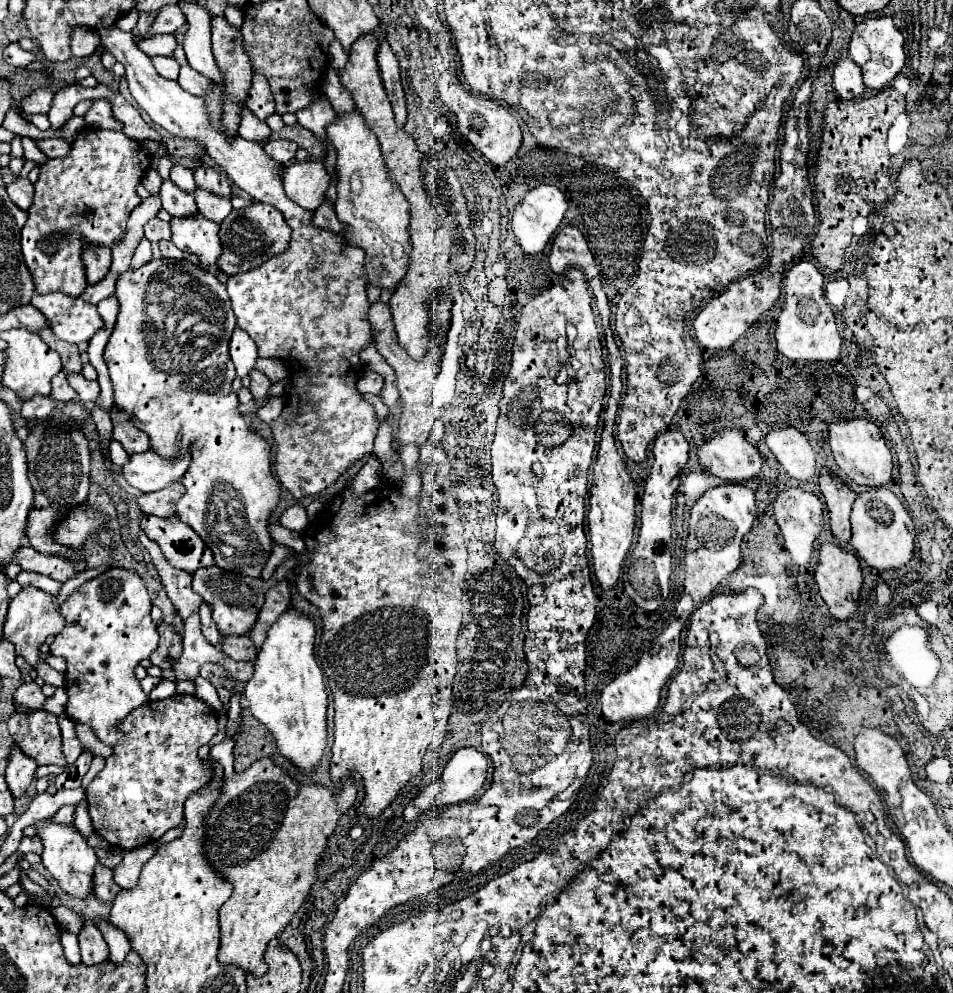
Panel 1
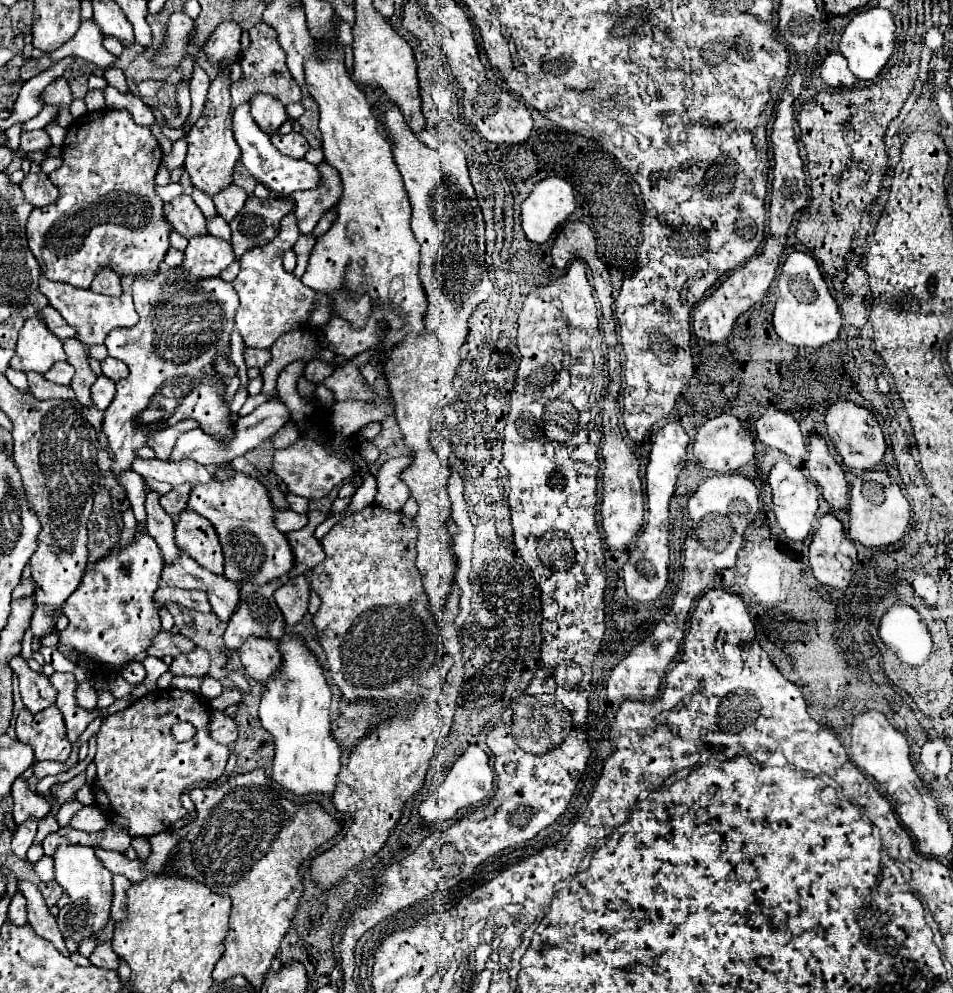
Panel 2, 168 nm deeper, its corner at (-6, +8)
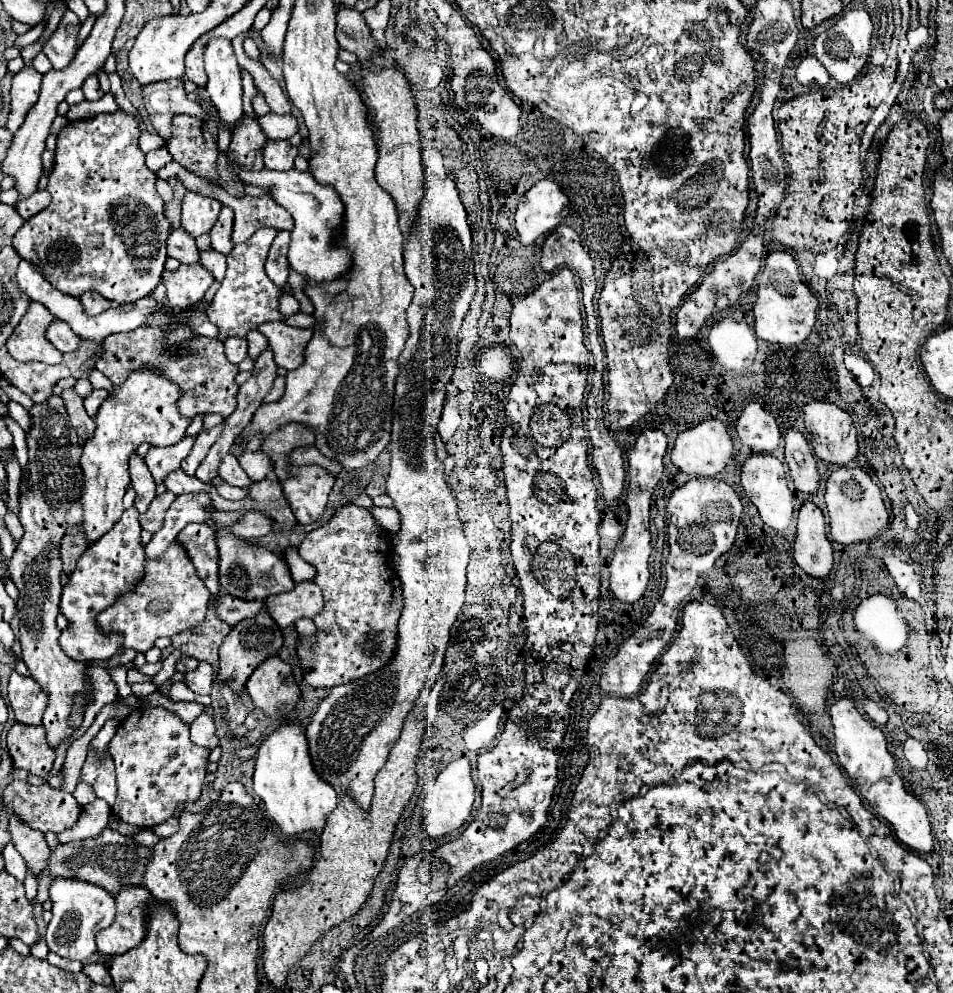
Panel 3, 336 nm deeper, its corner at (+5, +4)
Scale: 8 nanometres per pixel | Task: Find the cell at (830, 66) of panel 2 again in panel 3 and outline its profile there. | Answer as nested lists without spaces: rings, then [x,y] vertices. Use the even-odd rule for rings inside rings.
[[[807,56],[801,60],[795,78],[807,88],[825,88],[829,84],[829,76],[819,60],[815,60],[815,56]]]

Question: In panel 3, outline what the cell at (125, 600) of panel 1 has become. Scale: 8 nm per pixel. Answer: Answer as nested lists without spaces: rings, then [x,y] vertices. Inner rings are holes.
[[[127,508],[119,522],[101,536],[95,544],[91,544],[85,554],[79,558],[75,572],[69,576],[61,594],[61,614],[69,620],[69,628],[61,634],[59,644],[63,652],[74,660],[88,663],[93,660],[107,660],[117,652],[121,638],[117,634],[101,634],[95,626],[95,616],[111,606],[123,592],[137,586],[137,582],[145,574],[145,550],[141,544],[141,526],[139,512],[135,508]]]

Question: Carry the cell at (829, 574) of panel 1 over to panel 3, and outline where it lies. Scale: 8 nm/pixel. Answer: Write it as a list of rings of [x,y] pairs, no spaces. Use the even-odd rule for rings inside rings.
[[[805,500],[797,514],[797,534],[793,540],[793,556],[801,570],[809,576],[825,578],[833,566],[833,548],[827,540],[827,524],[821,510]]]

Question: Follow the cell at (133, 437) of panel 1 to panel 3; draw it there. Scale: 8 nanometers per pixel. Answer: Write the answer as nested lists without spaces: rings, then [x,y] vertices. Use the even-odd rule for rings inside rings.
[[[183,438],[175,446],[167,446],[167,448],[151,446],[149,448],[149,452],[145,454],[145,464],[151,470],[157,484],[161,484],[165,480],[165,476],[169,476],[171,472],[175,472],[181,466],[181,460],[189,454],[193,440],[195,438]]]

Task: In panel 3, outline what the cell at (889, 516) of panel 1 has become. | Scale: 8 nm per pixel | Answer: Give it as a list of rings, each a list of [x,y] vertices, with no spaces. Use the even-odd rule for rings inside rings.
[[[843,466],[831,472],[825,486],[825,504],[829,514],[831,536],[839,544],[857,544],[869,540],[877,536],[889,520],[889,512],[885,510],[879,486],[871,480],[871,476],[863,468]]]

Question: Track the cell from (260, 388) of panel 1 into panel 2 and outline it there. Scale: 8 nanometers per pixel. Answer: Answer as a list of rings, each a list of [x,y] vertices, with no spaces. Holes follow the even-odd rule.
[[[246,348],[244,350],[244,360],[246,360],[248,368],[264,368],[272,360],[272,354],[270,354],[270,350]]]

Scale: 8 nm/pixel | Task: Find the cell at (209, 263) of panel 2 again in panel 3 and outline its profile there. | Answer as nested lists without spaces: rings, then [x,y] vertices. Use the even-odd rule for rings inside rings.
[[[181,264],[177,272],[163,272],[163,284],[167,288],[167,306],[187,310],[203,300],[203,294],[213,284],[213,274],[203,264]]]

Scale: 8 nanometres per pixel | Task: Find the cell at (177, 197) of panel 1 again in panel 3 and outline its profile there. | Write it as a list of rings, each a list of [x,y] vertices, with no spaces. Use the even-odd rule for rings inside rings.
[[[183,228],[171,232],[171,236],[167,240],[167,254],[171,258],[179,260],[181,264],[199,262],[199,250],[195,246],[195,240],[191,236],[187,236],[187,232]]]

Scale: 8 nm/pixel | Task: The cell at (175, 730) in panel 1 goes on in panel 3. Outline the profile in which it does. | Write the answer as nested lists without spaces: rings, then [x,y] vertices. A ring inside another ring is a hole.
[[[137,706],[135,712],[117,726],[117,734],[109,742],[109,752],[115,762],[119,786],[115,812],[119,812],[123,822],[153,828],[173,816],[179,804],[199,800],[209,750],[191,742],[189,726],[173,712]]]

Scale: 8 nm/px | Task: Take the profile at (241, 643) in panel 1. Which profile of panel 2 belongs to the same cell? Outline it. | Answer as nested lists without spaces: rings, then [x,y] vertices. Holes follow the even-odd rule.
[[[250,638],[242,648],[238,648],[240,660],[246,668],[246,674],[260,684],[264,684],[280,666],[280,652],[278,642],[274,640],[262,640],[262,638]]]

